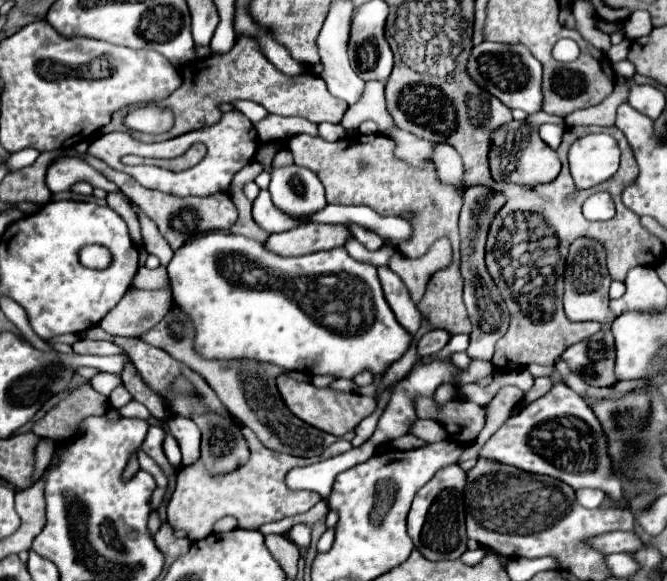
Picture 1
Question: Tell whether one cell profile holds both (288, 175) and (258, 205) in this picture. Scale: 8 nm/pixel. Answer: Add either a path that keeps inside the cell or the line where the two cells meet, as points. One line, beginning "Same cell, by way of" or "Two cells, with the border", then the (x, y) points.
Two cells, with the border (268, 189), (273, 204), (275, 204), (275, 206), (279, 208), (280, 211), (283, 211), (288, 215), (294, 216), (296, 217), (296, 219), (305, 220)

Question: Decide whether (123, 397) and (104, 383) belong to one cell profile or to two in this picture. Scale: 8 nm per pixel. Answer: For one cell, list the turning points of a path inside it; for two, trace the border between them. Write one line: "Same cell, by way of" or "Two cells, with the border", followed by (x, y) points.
Two cells, with the border (108, 397), (111, 395), (111, 392), (113, 392), (113, 390), (117, 386), (119, 386), (119, 384), (122, 383)

